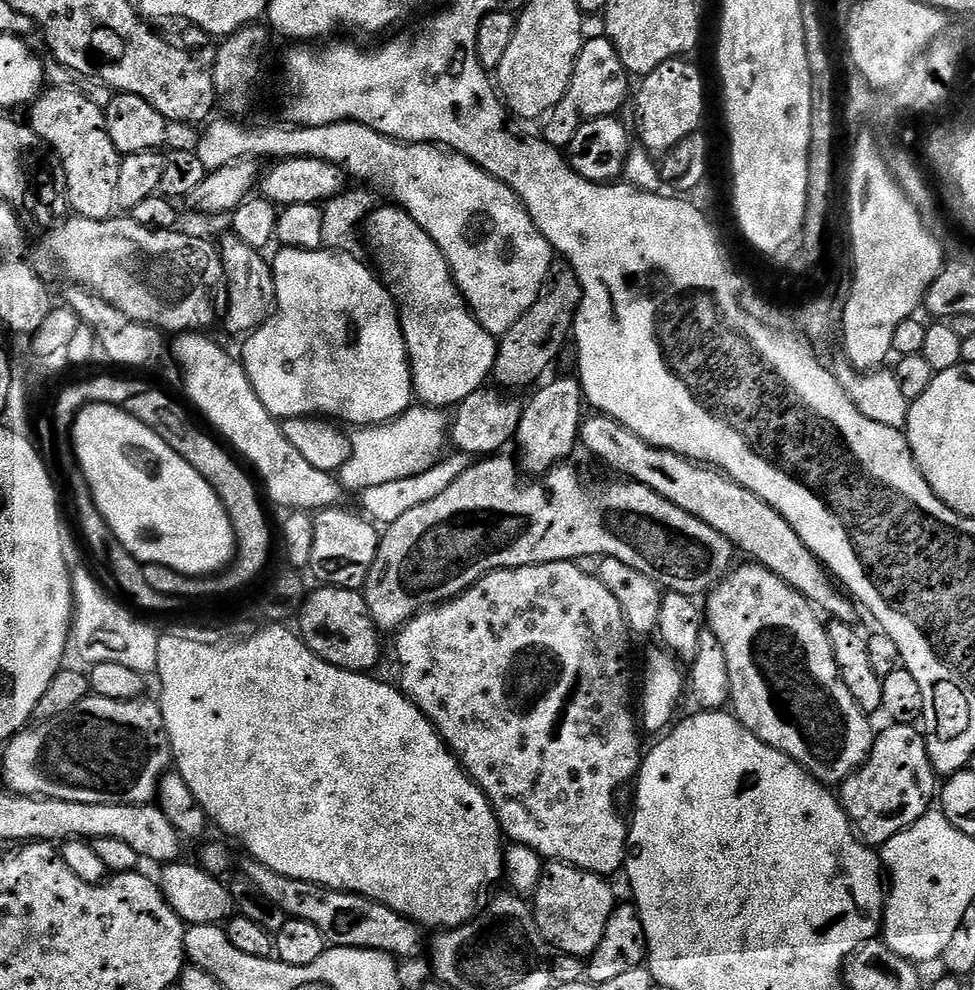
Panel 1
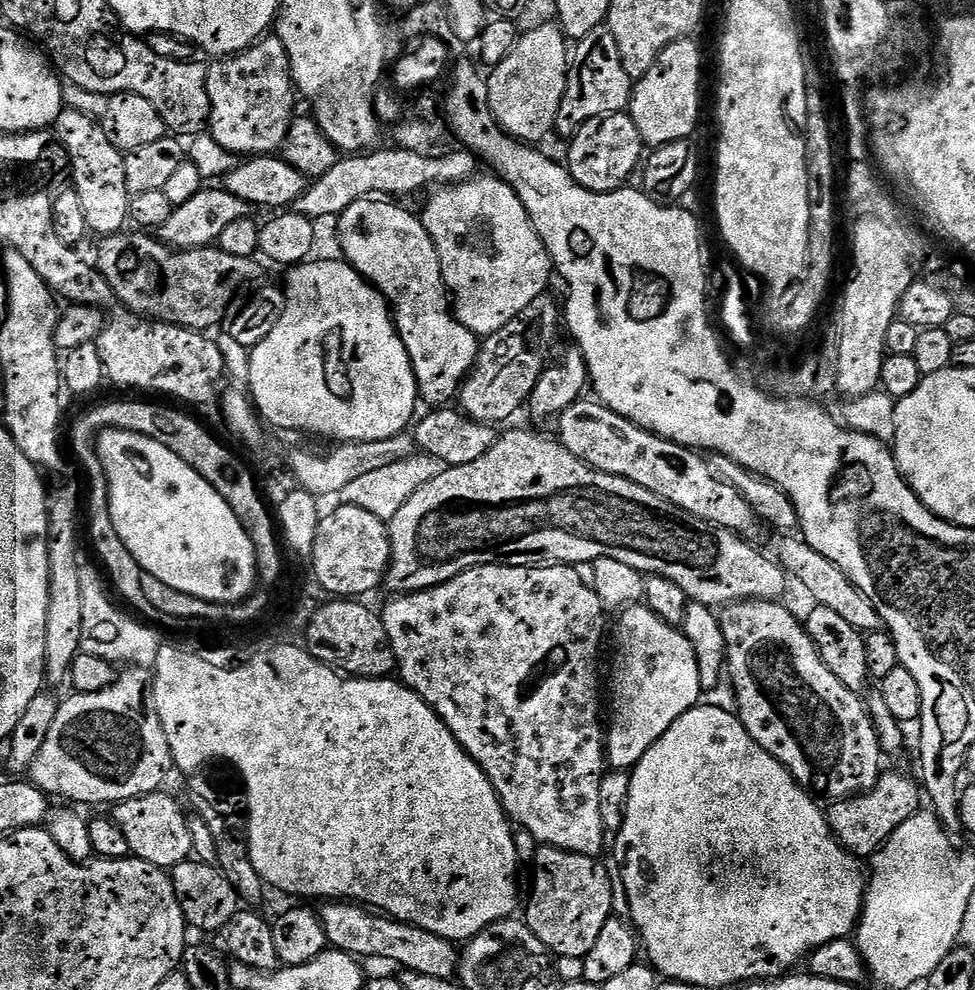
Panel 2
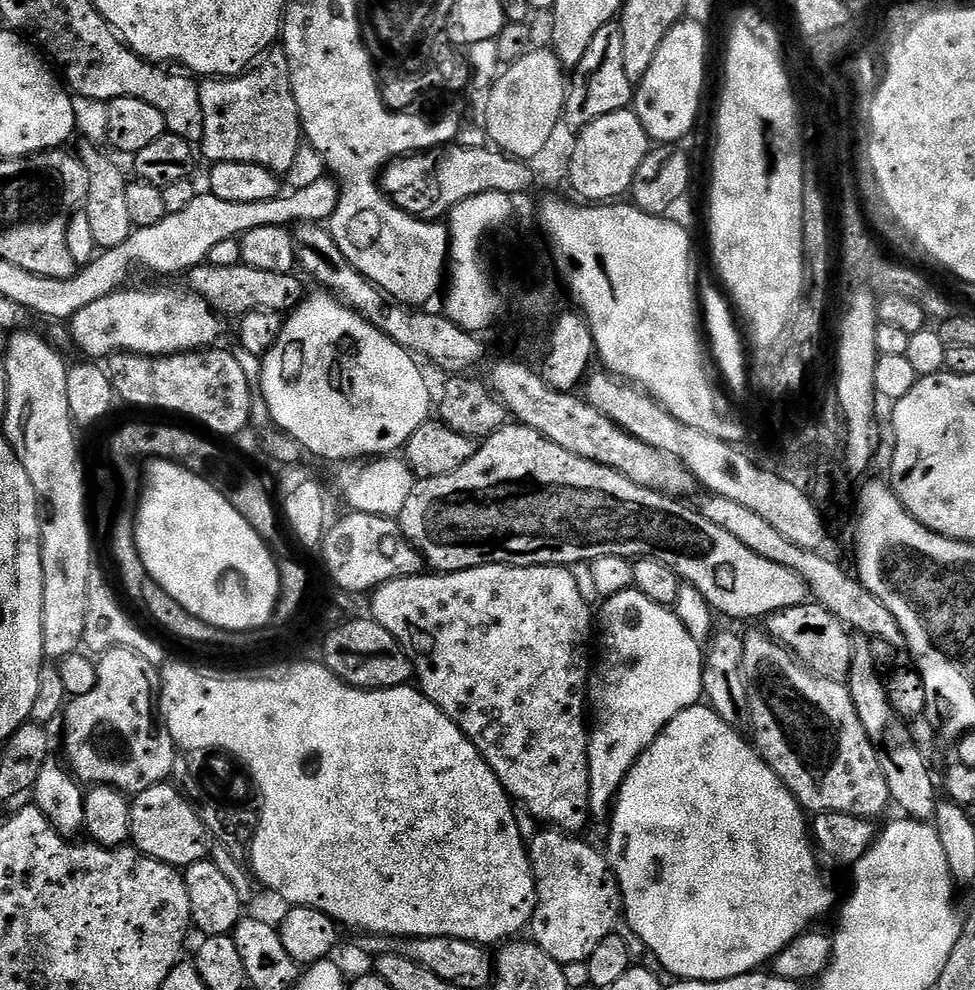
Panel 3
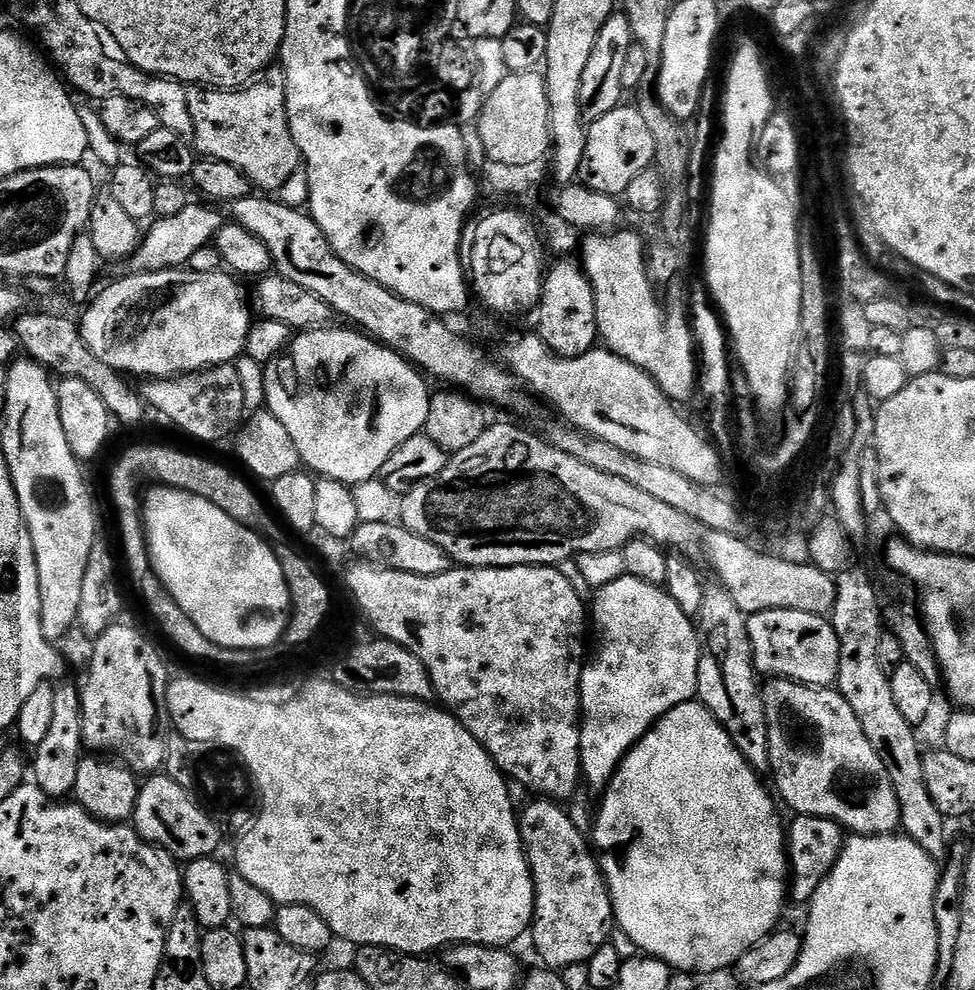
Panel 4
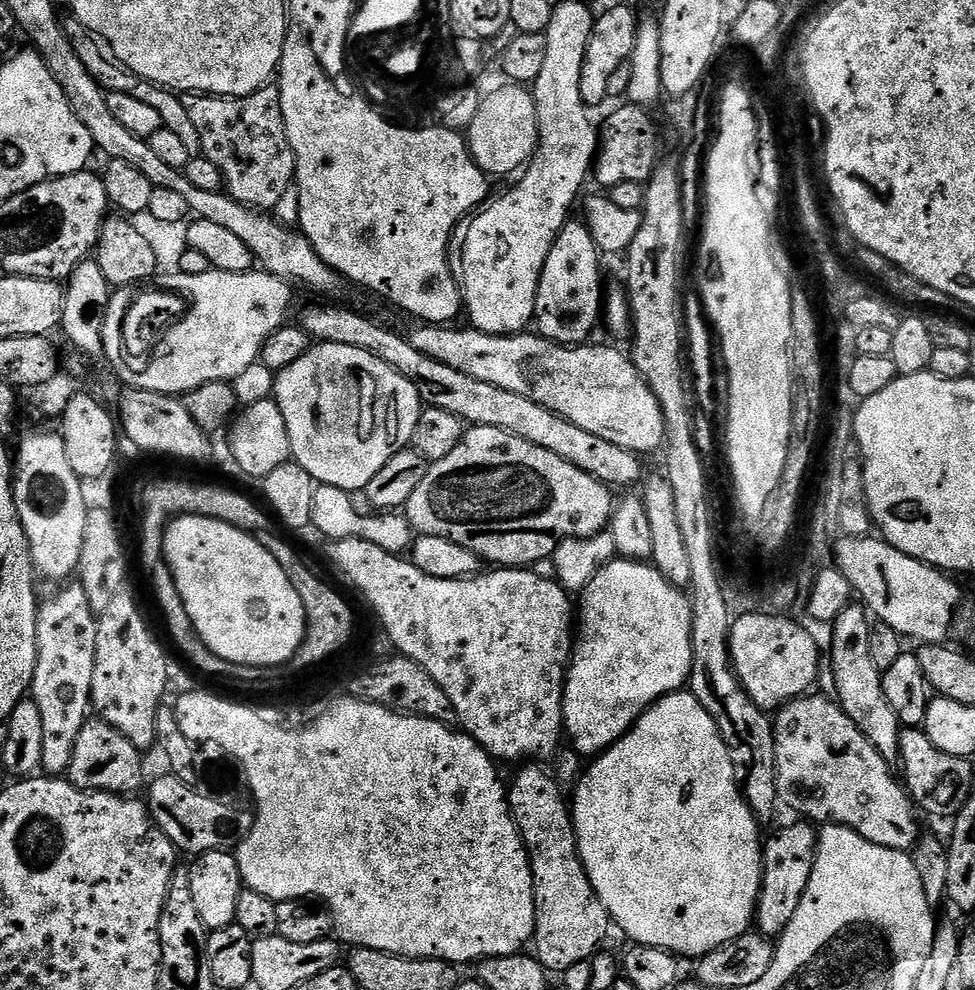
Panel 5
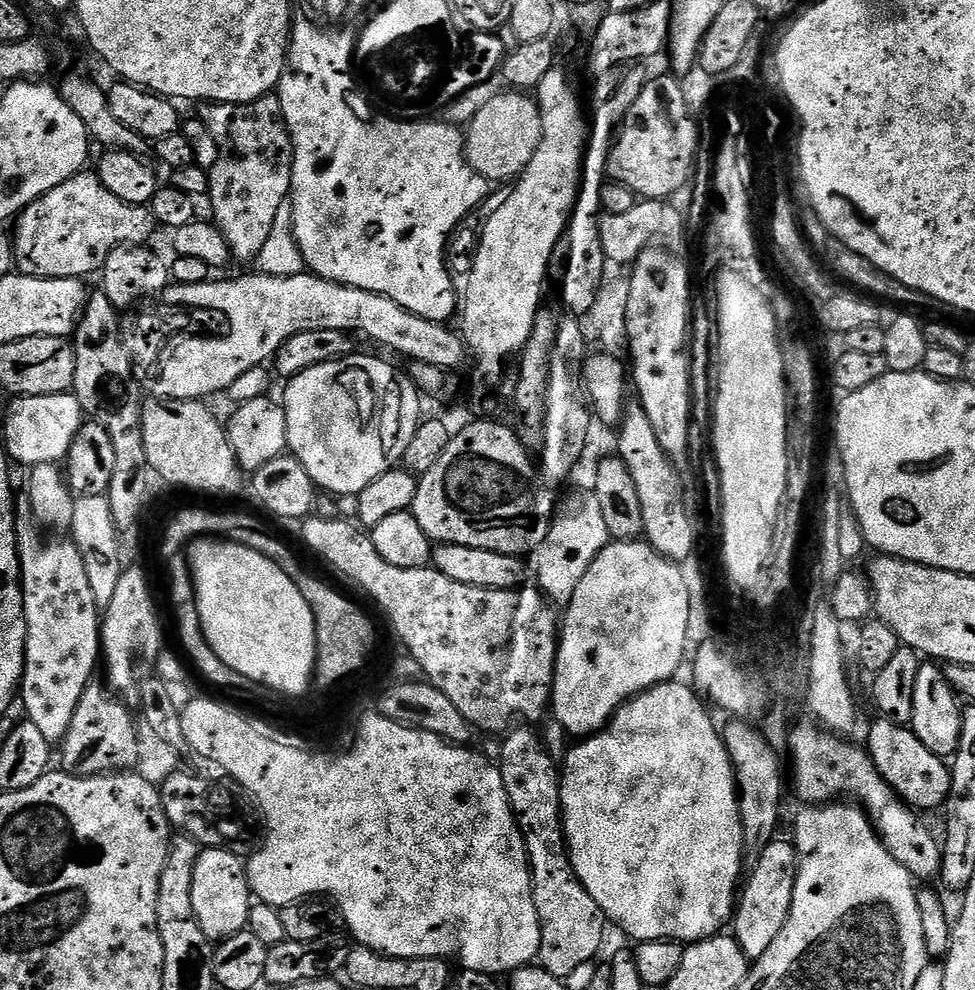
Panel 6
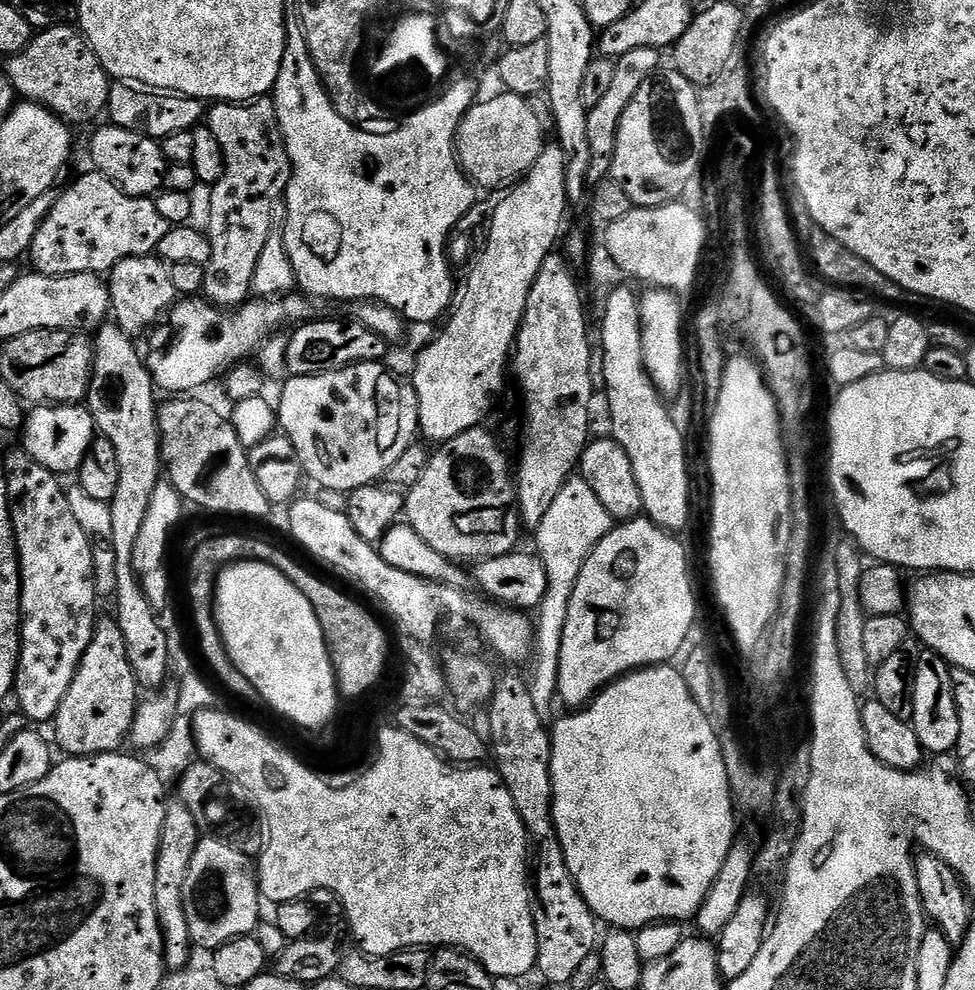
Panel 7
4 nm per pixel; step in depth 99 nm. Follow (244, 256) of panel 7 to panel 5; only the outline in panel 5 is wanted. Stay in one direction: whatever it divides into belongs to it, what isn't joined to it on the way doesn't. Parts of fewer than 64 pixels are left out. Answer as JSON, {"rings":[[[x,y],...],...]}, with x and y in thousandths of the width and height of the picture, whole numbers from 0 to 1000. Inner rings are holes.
{"rings":[[[272,87],[255,97],[193,95],[188,103],[203,130],[205,154],[224,168],[234,197],[254,210],[283,211],[285,200],[304,181],[304,157],[293,139],[286,88]]]}

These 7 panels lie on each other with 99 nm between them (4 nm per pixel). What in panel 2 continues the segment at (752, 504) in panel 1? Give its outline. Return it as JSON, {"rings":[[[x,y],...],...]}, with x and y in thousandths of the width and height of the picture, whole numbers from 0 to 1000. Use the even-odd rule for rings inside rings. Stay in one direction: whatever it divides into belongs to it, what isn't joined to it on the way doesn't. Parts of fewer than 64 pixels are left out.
{"rings":[[[596,402],[586,408],[572,421],[573,428],[572,443],[576,452],[612,477],[642,483],[667,495],[667,499],[675,499],[675,503],[691,507],[691,511],[712,519],[712,523],[720,523],[720,527],[734,529],[737,533],[747,533],[756,541],[770,542],[770,537],[777,530],[775,516],[769,507],[761,503],[753,491],[743,486],[735,474],[731,470],[729,473],[718,462],[721,460],[717,456],[703,453],[689,444],[680,444],[655,432],[650,426],[630,418],[630,414],[607,402]]]}

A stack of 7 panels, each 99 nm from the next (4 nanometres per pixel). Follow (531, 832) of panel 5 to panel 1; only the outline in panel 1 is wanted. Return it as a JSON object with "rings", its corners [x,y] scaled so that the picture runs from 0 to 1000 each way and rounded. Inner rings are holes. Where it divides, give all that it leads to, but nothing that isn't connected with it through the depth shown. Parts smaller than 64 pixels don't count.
{"rings":[[[559,872],[545,915],[550,922],[552,939],[571,963],[602,968],[607,965],[613,952],[617,952],[622,931],[626,931],[626,923],[634,912],[634,906],[624,893],[627,892],[621,886],[599,881],[587,873]]]}

